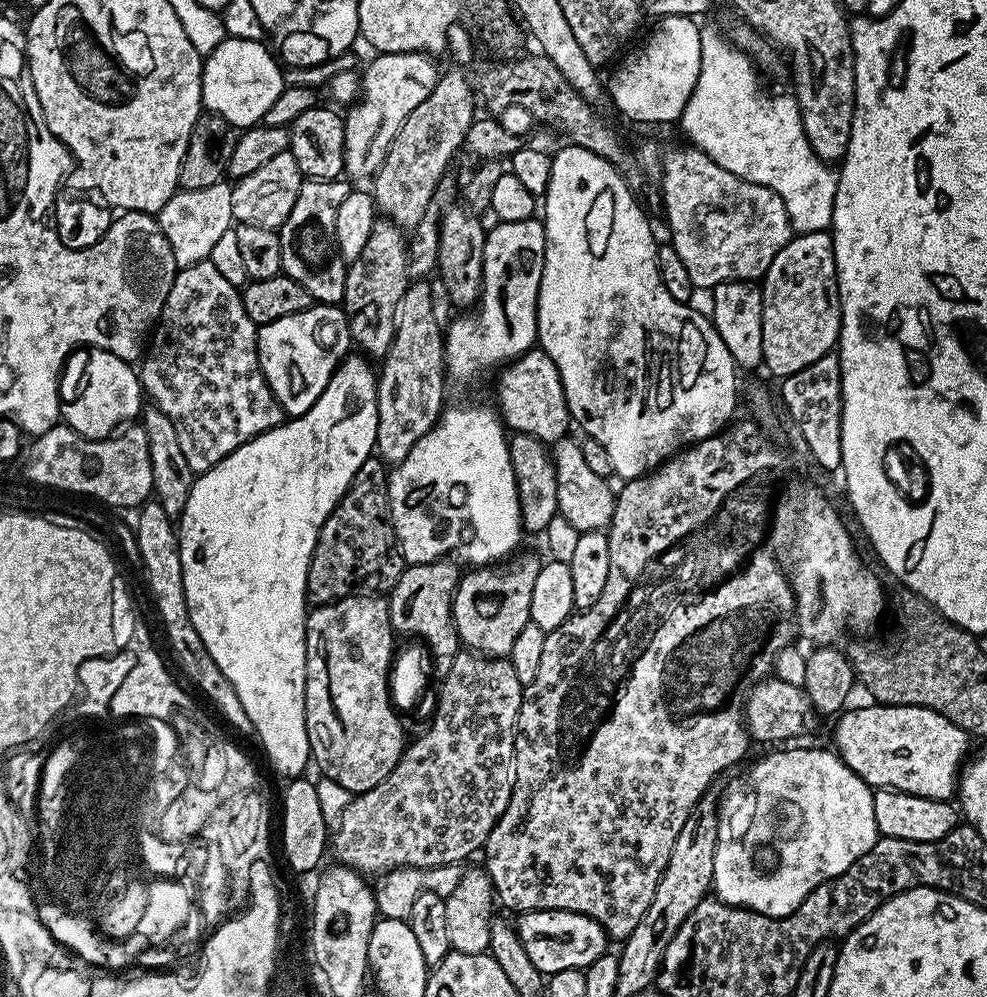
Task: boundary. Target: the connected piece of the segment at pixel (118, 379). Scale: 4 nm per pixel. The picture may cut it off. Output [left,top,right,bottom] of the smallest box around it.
[62,348,142,440]

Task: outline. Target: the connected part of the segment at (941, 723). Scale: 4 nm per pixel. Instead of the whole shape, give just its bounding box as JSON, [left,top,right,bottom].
[834,702,970,800]

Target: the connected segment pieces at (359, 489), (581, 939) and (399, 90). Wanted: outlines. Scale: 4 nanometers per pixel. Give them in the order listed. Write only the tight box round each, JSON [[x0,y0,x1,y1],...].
[[307,454,406,606],[515,912,610,974],[344,52,438,177]]

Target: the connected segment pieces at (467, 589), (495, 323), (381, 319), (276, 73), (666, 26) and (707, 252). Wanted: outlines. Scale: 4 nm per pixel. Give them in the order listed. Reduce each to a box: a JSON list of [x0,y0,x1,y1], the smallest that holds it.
[[452,552,542,658],[444,218,546,380],[342,218,409,358],[203,36,286,130],[610,16,702,124],[662,142,794,290]]

